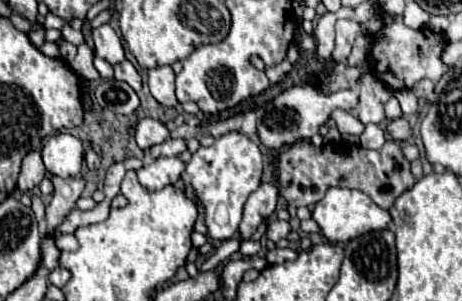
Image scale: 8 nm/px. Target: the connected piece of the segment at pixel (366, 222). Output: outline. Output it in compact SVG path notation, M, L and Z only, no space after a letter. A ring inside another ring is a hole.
M332 187L326 191L324 199L316 203L312 219L320 225L324 237L330 243L348 243L348 239L354 239L356 235L364 235L368 231L382 231L392 225L390 213L378 207L368 195L356 189L342 189L342 187Z

